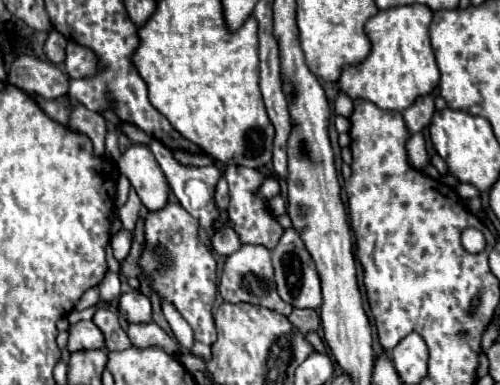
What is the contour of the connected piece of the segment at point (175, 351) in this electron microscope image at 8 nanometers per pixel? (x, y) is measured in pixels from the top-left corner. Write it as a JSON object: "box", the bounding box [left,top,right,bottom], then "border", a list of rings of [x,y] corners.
{"box":[127,321,179,355],"border":[[[149,321],[149,323],[131,323],[129,331],[127,331],[129,339],[133,345],[139,347],[147,347],[147,345],[159,345],[163,349],[167,349],[167,353],[171,355],[179,355],[179,345],[177,341],[173,341],[157,323]]]}

